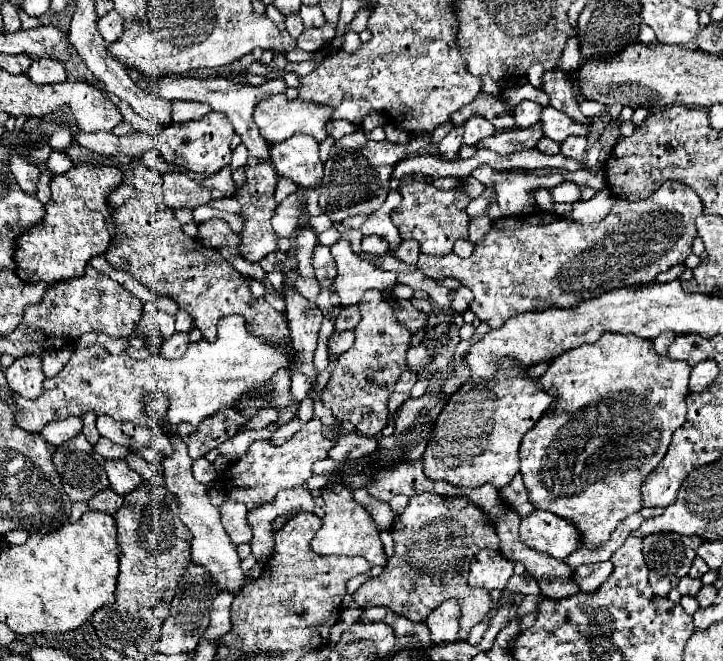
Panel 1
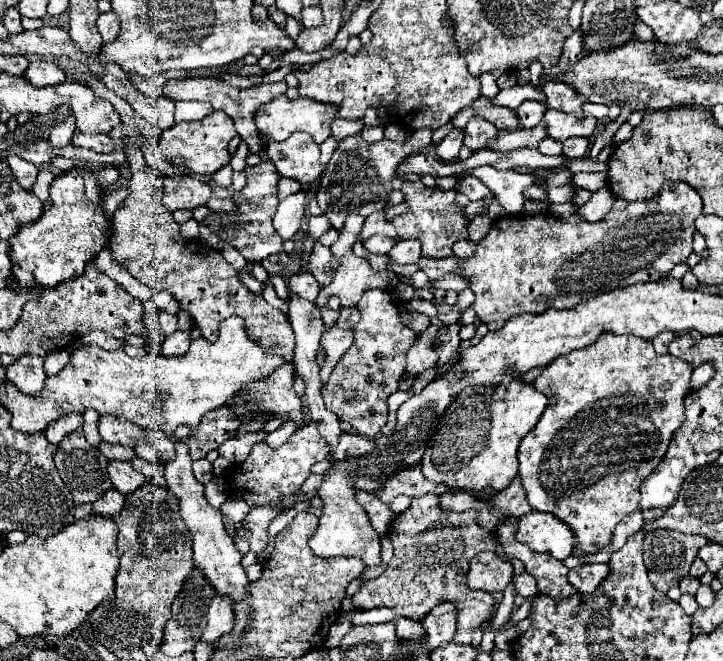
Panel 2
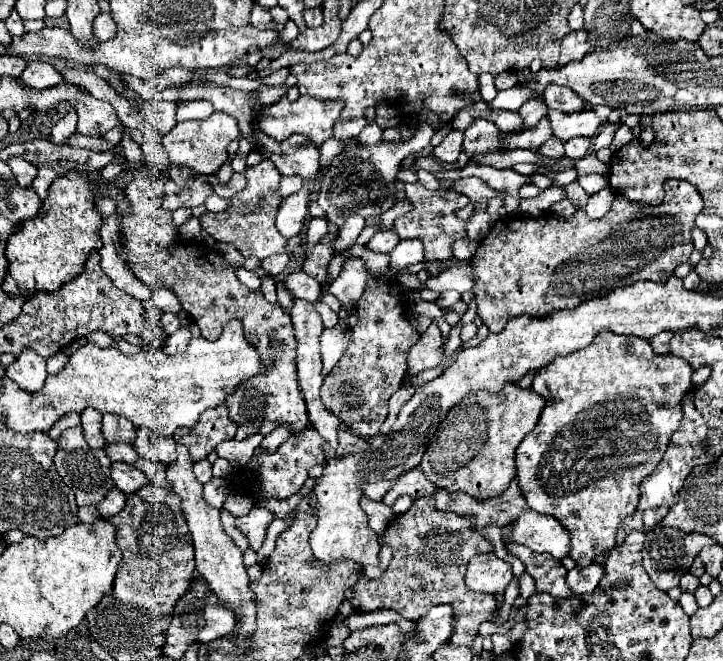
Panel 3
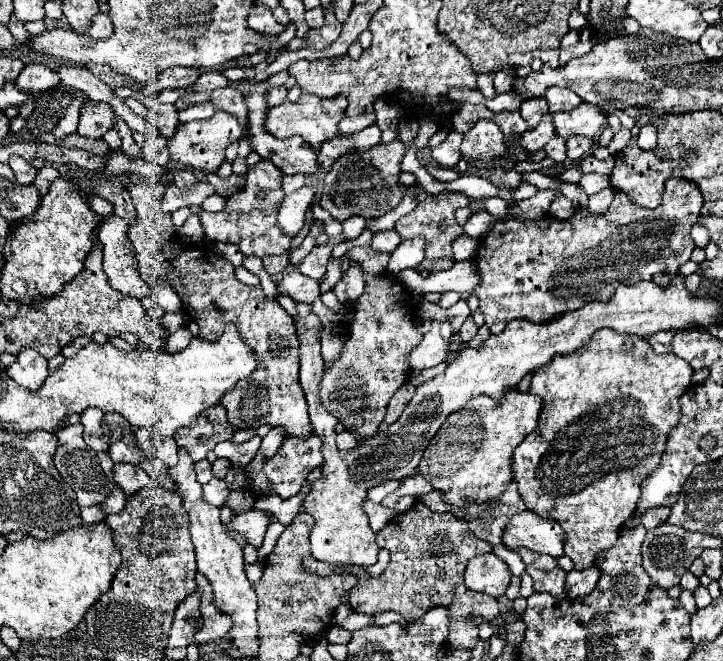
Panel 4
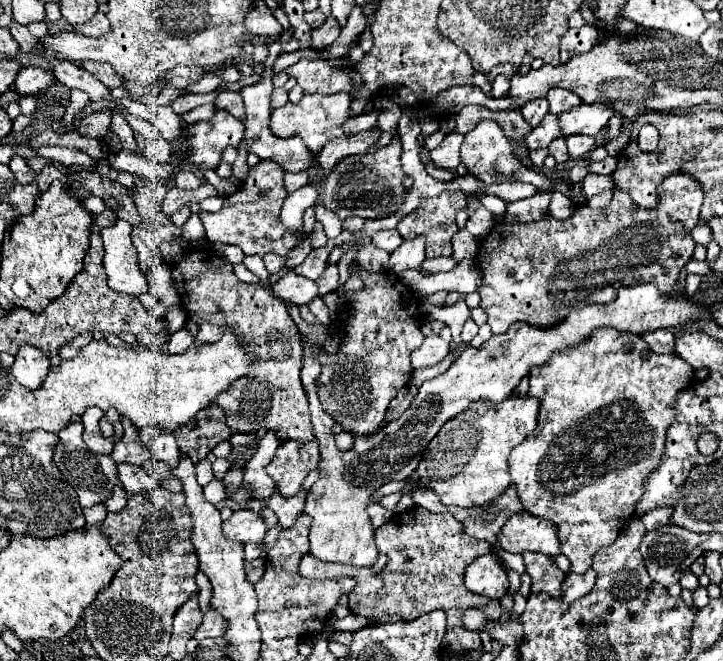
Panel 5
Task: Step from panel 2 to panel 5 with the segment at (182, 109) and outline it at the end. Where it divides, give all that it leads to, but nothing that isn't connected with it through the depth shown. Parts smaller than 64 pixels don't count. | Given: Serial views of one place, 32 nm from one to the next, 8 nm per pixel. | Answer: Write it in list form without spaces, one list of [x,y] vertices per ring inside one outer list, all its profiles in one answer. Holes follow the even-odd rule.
[[[204,104],[204,106],[198,106],[198,108],[182,114],[180,118],[182,118],[182,122],[186,122],[186,124],[190,124],[190,122],[194,122],[194,120],[208,120],[208,118],[214,114],[214,110],[216,110],[214,104]]]

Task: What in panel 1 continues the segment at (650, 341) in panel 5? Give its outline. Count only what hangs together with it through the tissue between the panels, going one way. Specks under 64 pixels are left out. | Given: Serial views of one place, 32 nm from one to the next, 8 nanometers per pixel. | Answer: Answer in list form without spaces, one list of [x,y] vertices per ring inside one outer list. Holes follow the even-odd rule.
[[[664,332],[664,334],[660,334],[658,338],[654,338],[652,342],[654,342],[654,350],[660,354],[660,356],[666,356],[666,352],[668,352],[668,348],[670,348],[670,344],[674,342],[674,332]]]

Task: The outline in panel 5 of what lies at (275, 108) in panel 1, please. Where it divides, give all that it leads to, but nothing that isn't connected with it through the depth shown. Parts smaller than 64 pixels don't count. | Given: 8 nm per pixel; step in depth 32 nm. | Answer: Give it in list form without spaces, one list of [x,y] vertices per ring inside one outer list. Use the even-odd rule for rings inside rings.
[[[304,94],[298,104],[284,104],[282,108],[272,110],[270,114],[270,130],[278,138],[302,136],[306,146],[318,154],[328,140],[346,136],[340,126],[350,116],[350,96],[318,96],[318,94]]]

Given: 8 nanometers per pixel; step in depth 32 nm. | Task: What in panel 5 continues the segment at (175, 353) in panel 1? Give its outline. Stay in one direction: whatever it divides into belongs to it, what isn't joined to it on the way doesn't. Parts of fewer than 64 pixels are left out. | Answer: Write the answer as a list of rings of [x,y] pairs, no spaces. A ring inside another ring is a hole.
[[[182,328],[182,330],[178,330],[178,332],[174,332],[174,334],[170,334],[170,340],[168,340],[168,352],[184,352],[190,344],[192,344],[192,334],[186,330],[186,328]]]

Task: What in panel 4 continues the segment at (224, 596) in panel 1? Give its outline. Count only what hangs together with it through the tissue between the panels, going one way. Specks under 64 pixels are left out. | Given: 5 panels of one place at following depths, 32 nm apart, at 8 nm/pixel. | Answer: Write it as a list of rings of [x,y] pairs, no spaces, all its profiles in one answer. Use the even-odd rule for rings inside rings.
[[[196,574],[196,582],[198,586],[204,590],[204,596],[202,596],[202,616],[204,616],[204,626],[198,630],[196,634],[196,642],[202,644],[206,640],[212,640],[212,638],[226,638],[228,632],[232,630],[232,618],[230,614],[218,610],[214,606],[214,594],[212,594],[212,588],[208,584],[208,580],[202,576],[202,574]]]

